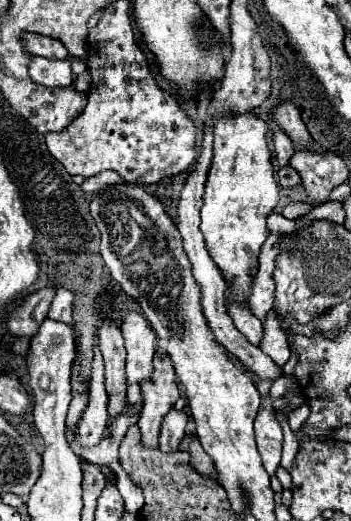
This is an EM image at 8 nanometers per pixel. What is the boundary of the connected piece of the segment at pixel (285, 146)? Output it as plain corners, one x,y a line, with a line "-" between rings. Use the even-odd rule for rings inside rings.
274,131
274,151
276,151
278,163
280,163
282,167
288,165
288,159
292,157
294,147
292,147
292,141
288,139
288,135
284,135
282,131

